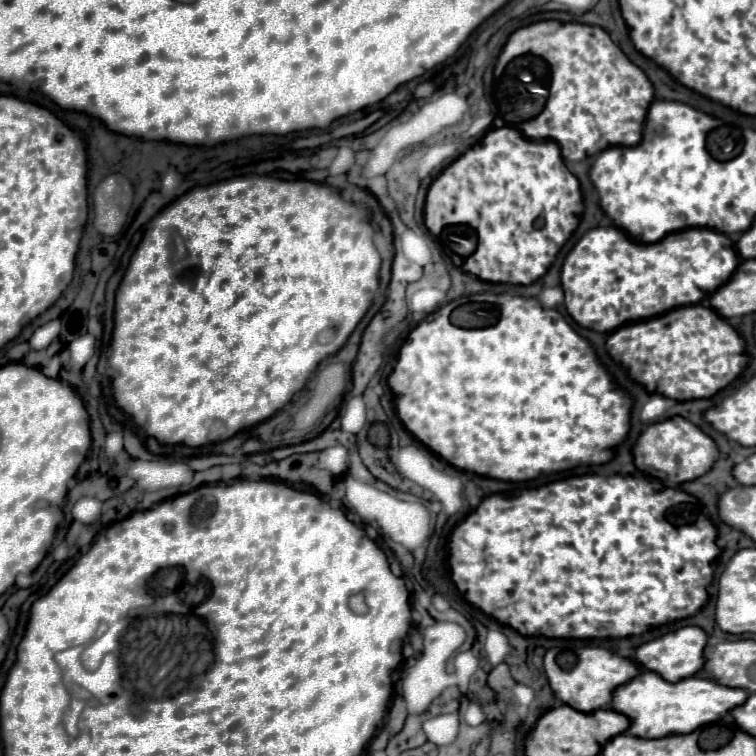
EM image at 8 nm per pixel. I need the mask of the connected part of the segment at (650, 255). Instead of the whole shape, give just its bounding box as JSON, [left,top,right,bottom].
[561,226,741,332]

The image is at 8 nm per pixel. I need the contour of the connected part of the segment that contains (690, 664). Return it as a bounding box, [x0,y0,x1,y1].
[635,626,707,682]

